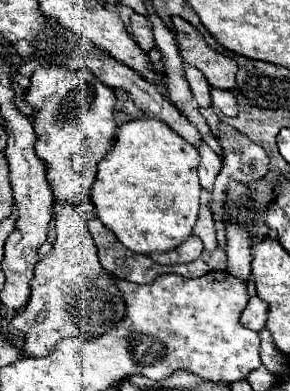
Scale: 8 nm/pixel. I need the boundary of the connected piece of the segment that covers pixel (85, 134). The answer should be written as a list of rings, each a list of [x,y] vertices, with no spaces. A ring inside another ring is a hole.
[[[48,66],[38,68],[30,76],[24,100],[34,108],[34,150],[46,164],[46,180],[52,188],[54,202],[78,206],[80,202],[90,200],[96,168],[110,152],[116,134],[114,90],[86,72],[86,68],[72,72],[60,66]]]

